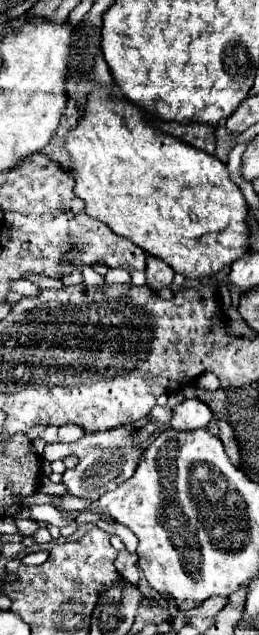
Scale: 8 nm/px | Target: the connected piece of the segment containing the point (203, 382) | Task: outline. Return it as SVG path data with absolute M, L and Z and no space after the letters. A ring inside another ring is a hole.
M202 374L198 380L196 380L196 384L194 384L196 388L202 388L202 390L216 390L216 386L218 386L218 380L216 380L216 376L214 374Z

